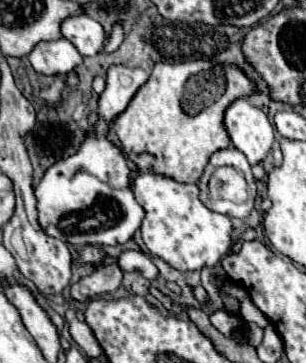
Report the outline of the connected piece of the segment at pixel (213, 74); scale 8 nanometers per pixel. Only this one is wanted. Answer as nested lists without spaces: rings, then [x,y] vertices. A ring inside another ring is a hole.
[[[189,60],[181,64],[155,64],[149,80],[137,90],[131,106],[115,118],[113,130],[121,142],[123,152],[135,166],[155,170],[157,174],[167,174],[179,182],[197,182],[215,150],[227,148],[231,144],[229,134],[223,124],[225,110],[231,102],[247,98],[255,92],[251,78],[237,64],[215,64],[211,60]]]

